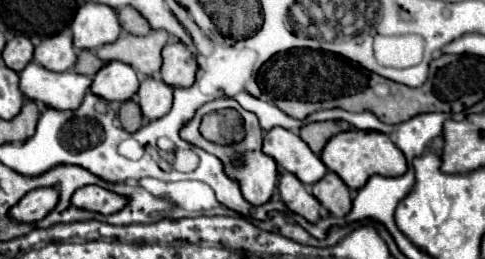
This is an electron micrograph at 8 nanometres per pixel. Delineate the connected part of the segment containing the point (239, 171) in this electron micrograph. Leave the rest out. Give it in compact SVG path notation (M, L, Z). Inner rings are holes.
M219 98L219 100L211 100L211 102L207 102L207 104L203 104L203 106L197 110L197 114L193 116L193 120L191 120L189 124L185 124L185 128L181 130L181 138L183 138L185 142L189 142L189 144L193 144L193 146L199 146L199 148L203 148L205 152L217 156L217 158L225 164L227 174L239 182L241 192L243 192L243 198L245 198L249 204L261 206L261 204L265 204L265 202L273 196L273 190L275 190L275 186L277 186L277 162L261 150L263 134L261 134L257 116L251 114L251 112L247 112L247 110L243 110L237 100L233 100L233 98ZM223 108L235 108L235 110L243 116L243 120L245 120L245 130L247 130L247 138L245 138L241 144L219 146L219 144L213 144L213 142L209 142L209 140L205 140L205 138L199 134L199 124L201 124L203 114L213 112L213 110L223 110ZM235 156L239 156L241 164L233 164Z

